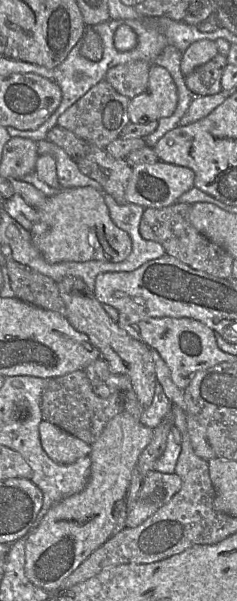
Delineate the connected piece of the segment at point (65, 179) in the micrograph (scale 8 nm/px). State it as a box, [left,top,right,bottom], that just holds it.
[37,140,107,195]

